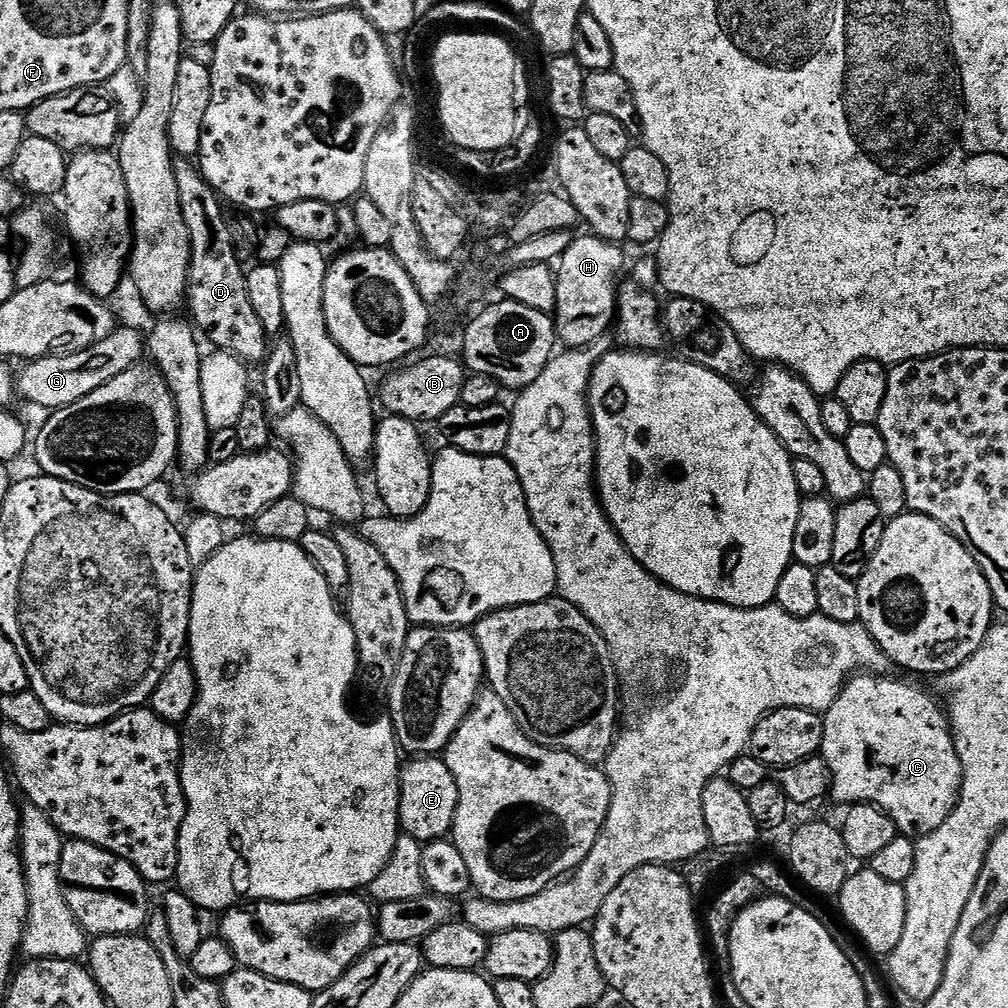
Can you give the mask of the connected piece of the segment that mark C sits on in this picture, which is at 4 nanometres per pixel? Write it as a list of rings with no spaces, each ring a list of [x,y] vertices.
[[[857,674],[845,684],[844,689],[840,692],[840,697],[834,702],[834,706],[830,706],[828,712],[823,713],[823,718],[824,733],[822,734],[819,755],[824,757],[826,766],[832,775],[831,799],[836,799],[838,803],[844,804],[843,806],[875,804],[896,823],[896,831],[901,836],[919,838],[938,830],[938,826],[942,826],[942,822],[946,822],[946,818],[952,813],[957,800],[960,799],[960,783],[964,781],[964,771],[952,741],[952,730],[948,727],[948,717],[941,701],[939,704],[926,689],[919,688],[916,684],[895,680],[892,674]]]

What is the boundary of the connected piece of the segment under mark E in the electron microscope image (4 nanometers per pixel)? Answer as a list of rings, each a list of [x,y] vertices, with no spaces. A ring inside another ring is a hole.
[[[439,755],[412,758],[400,769],[400,826],[403,835],[413,836],[415,840],[443,840],[454,826],[454,814],[458,810],[458,782],[454,782],[454,774],[445,766]]]

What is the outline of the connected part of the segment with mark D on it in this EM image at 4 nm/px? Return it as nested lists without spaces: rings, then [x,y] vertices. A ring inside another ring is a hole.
[[[177,159],[174,165],[178,202],[182,202],[182,218],[186,218],[192,247],[186,297],[187,311],[192,311],[191,323],[199,329],[205,341],[208,339],[213,344],[213,349],[228,353],[248,366],[259,365],[270,351],[270,338],[266,330],[262,330],[262,321],[258,314],[254,314],[254,306],[250,303],[250,294],[246,290],[246,268],[240,265],[228,220],[220,209],[222,201],[191,159]]]

